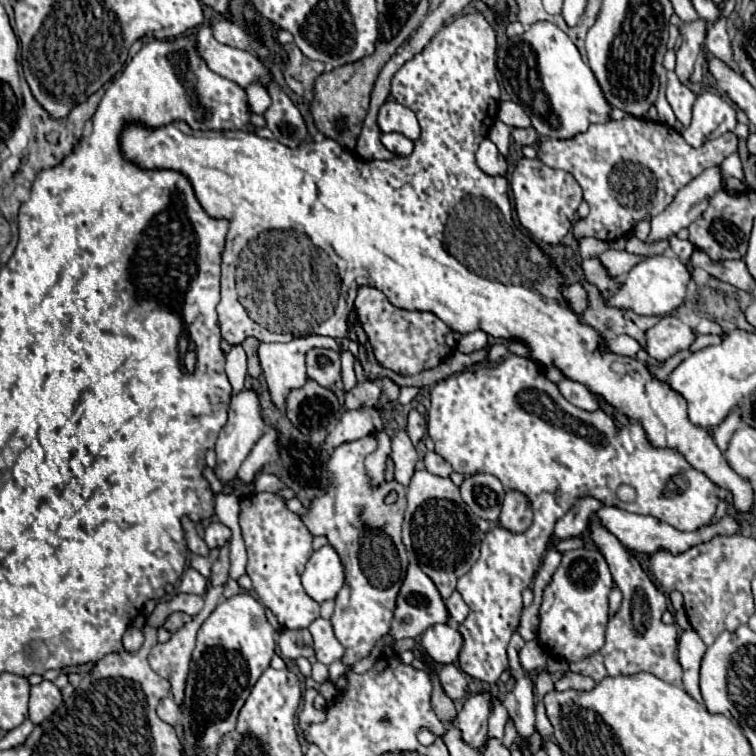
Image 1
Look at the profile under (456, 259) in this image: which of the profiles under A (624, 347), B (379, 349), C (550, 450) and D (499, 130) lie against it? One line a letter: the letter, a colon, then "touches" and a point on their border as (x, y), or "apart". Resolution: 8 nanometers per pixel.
A: touches (614, 351)
B: touches (402, 307)
C: touches (676, 450)
D: touches (491, 127)

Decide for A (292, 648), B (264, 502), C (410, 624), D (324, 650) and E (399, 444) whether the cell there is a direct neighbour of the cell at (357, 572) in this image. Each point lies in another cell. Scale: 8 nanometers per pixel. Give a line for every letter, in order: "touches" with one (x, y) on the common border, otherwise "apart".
A: apart
B: touches (306, 527)
C: touches (396, 597)
D: touches (337, 639)
E: touches (400, 483)

